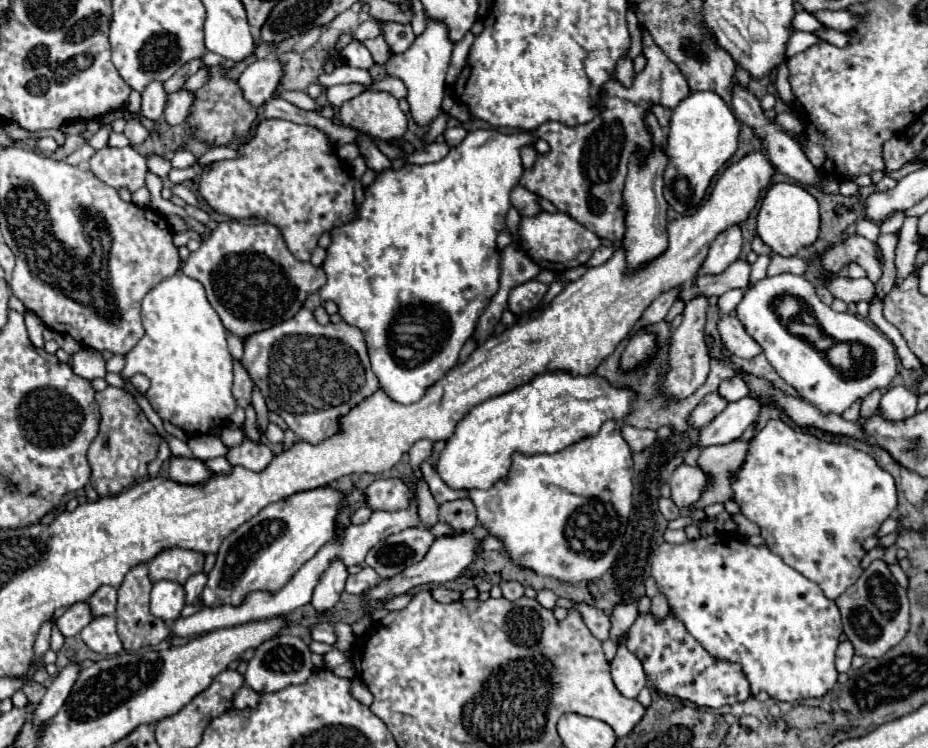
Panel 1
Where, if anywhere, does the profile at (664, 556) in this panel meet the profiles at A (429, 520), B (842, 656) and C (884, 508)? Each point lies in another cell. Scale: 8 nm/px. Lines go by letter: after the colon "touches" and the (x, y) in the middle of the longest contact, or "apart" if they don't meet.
A: apart
B: touches (834, 659)
C: touches (800, 572)

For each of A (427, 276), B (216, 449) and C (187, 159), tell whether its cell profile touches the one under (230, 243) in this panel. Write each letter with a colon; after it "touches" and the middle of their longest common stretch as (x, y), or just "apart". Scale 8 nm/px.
A: touches (326, 278)
B: apart
C: apart

